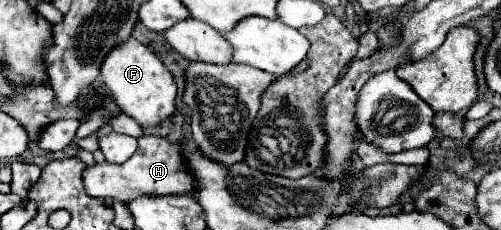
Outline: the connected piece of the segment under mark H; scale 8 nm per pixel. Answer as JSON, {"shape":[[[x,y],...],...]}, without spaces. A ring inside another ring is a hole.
{"shape":[[[156,135],[140,137],[134,157],[130,157],[126,163],[90,165],[84,169],[82,179],[88,195],[98,199],[112,197],[122,203],[138,195],[184,195],[184,193],[190,193],[190,189],[194,187],[194,181],[190,181],[190,173],[182,169],[182,157],[178,157],[178,145]]]}

